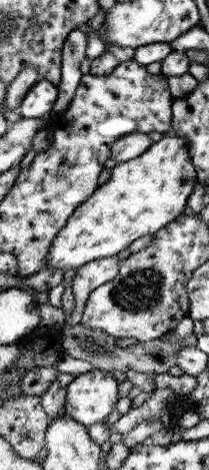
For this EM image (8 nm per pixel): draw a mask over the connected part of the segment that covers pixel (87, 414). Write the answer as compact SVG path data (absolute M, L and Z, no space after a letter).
M93 368L77 375L65 390L65 416L86 428L104 422L118 400L114 376Z

